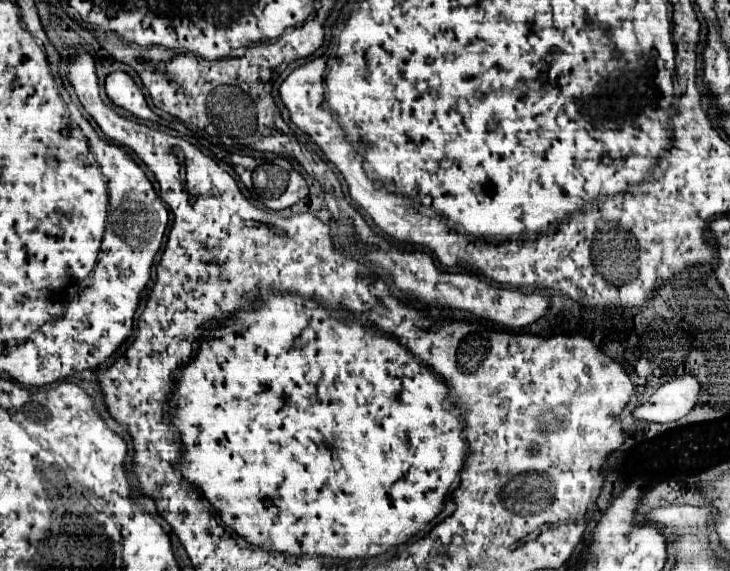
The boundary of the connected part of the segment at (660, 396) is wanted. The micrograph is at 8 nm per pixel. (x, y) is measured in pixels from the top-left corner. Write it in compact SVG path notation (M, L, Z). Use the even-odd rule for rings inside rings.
M682 375L664 383L648 403L634 409L638 421L650 423L670 423L688 415L698 403L700 383L692 375Z

